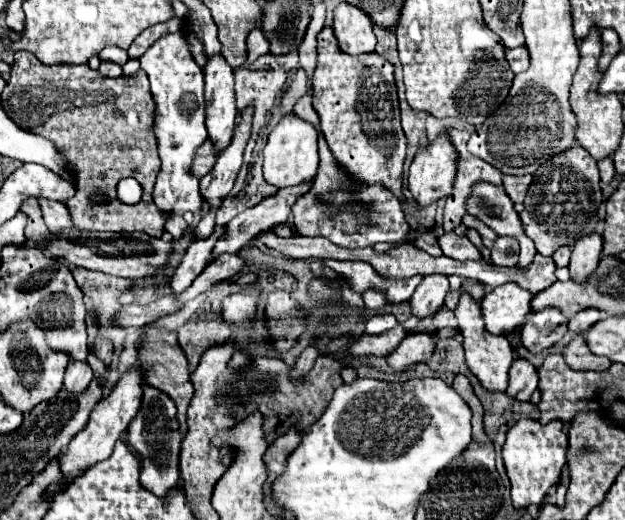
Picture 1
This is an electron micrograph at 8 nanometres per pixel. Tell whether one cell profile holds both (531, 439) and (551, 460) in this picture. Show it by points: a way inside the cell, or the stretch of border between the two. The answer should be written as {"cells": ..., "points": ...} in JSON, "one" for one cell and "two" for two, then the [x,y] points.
{"cells":"one","points":[[544,460]]}

